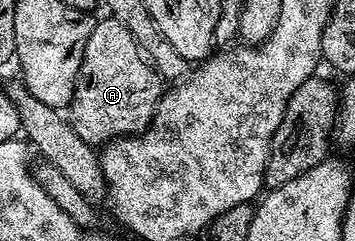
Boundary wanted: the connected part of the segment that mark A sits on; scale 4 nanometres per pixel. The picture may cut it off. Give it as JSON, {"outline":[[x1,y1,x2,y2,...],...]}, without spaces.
{"outline":[[104,16,93,25,86,40,66,119,83,141,107,144,114,138,143,134,152,123,161,93,162,79,144,57,134,36,117,18]]}

